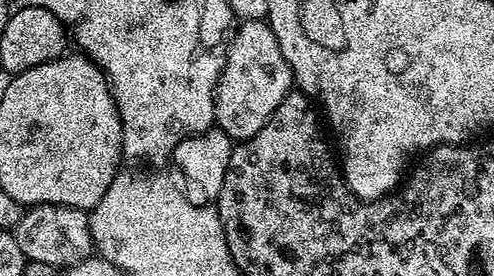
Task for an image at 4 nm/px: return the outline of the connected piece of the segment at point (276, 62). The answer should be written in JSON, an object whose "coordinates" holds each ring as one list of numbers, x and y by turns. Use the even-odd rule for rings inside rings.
{"coordinates":[[265,20,242,21,229,38,229,43,230,49,226,52,226,62,214,92,214,116,217,128,223,129,230,136,231,142,237,143,252,139,252,135,256,135,256,131,266,125,276,107,280,107,280,103,292,92,294,76,276,43,276,35]]}

